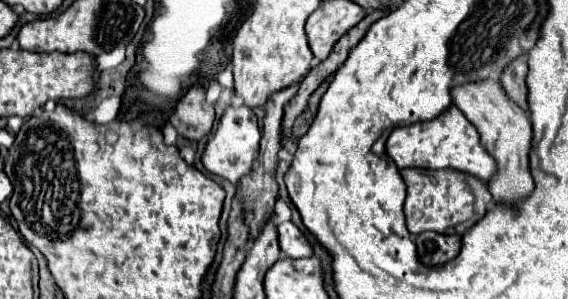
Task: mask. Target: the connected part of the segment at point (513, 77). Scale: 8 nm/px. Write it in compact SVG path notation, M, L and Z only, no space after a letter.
M517 58L517 62L509 64L509 68L505 70L505 74L501 74L501 86L503 86L505 94L513 102L517 102L517 106L523 108L525 114L529 114L525 76L527 76L527 62L523 58Z

